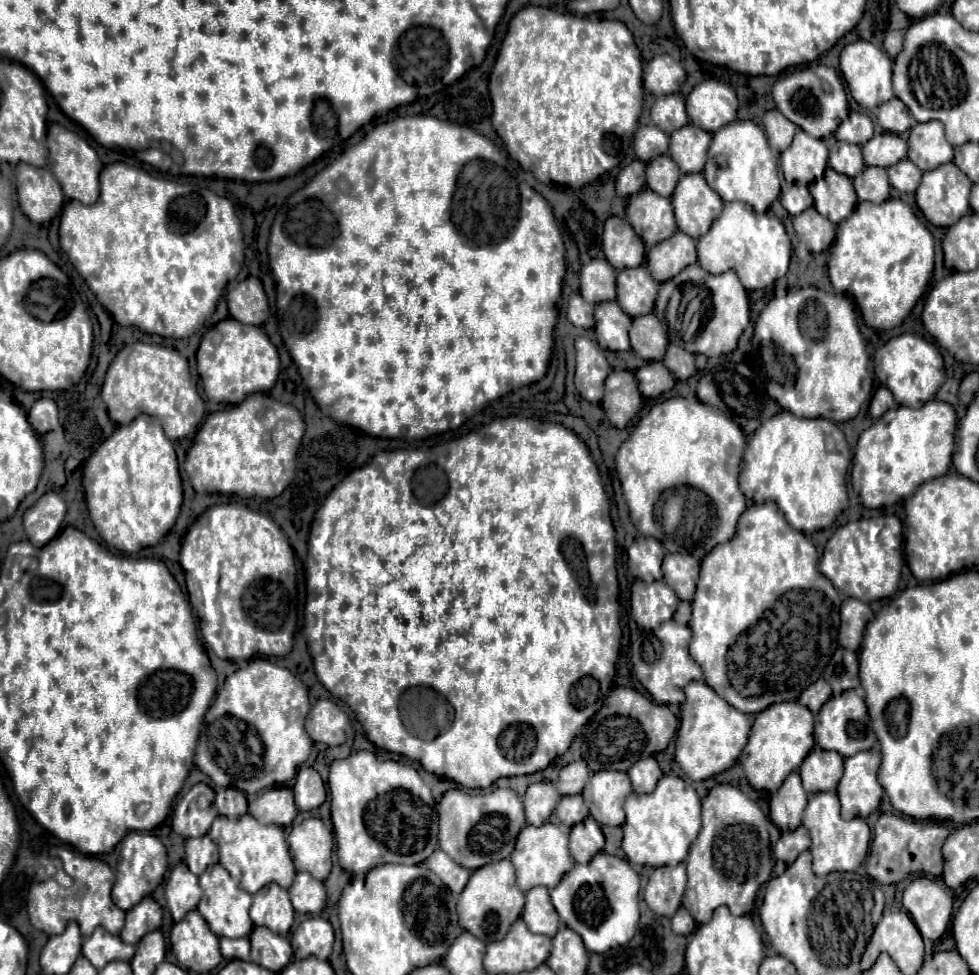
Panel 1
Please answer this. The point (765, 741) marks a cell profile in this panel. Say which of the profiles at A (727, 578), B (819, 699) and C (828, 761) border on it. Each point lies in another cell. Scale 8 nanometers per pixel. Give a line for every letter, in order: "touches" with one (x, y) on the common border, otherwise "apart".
A: touches (773, 703)
B: touches (807, 708)
C: touches (806, 756)

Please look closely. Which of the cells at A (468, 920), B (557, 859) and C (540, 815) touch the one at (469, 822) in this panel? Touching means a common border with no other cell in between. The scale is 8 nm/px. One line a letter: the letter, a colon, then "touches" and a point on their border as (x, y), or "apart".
A: touches (490, 862)
B: touches (515, 840)
C: touches (524, 812)

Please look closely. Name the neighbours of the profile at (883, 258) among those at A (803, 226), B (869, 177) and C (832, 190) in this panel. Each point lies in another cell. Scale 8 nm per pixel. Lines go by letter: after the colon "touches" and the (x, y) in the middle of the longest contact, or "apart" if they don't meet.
A: touches (835, 232)
B: touches (874, 202)
C: touches (849, 215)

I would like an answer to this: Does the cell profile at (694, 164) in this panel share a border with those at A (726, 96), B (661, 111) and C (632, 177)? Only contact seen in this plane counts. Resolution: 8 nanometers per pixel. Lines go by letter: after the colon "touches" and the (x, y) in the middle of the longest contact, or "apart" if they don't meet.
A: touches (700, 127)
B: touches (678, 129)
C: apart

